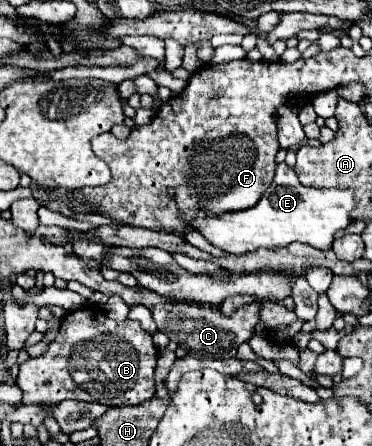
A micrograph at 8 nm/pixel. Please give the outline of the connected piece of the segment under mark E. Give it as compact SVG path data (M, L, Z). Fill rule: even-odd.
M285 162L277 166L275 172L275 180L273 184L267 188L267 192L263 194L263 198L247 210L237 210L237 212L223 212L219 216L207 214L205 210L197 212L197 218L193 222L193 228L197 232L201 232L205 236L205 240L229 254L245 254L251 250L257 250L259 246L263 248L281 248L281 246L289 246L291 242L303 242L303 244L311 244L319 250L329 250L333 244L333 234L335 230L343 230L351 224L351 210L355 208L355 200L353 200L353 192L351 190L337 190L337 188L307 188L299 182L297 174L293 168L289 168Z

